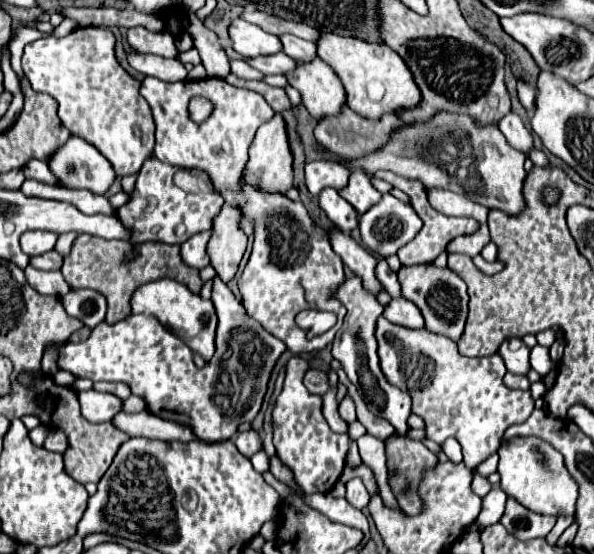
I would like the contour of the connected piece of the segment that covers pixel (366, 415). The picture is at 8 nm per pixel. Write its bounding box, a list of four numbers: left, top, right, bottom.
[337,367,393,439]

